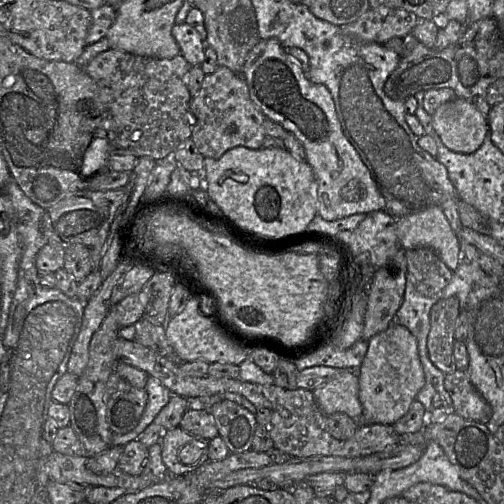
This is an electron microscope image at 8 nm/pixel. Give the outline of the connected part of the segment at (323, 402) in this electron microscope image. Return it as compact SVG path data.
M341 370L331 379L313 390L314 399L327 416L344 412L353 419L360 419L363 407L359 400L357 370Z

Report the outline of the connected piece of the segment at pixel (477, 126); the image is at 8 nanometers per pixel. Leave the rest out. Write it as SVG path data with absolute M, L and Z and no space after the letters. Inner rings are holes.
M456 97L445 102L431 117L443 144L454 152L475 152L488 134L487 117L469 99Z

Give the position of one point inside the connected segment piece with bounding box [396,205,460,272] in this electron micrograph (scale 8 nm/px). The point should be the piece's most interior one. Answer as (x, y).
(428, 227)

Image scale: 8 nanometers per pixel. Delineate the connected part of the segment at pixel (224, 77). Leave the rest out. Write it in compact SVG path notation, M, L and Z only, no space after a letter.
M218 66L214 73L204 77L201 89L191 99L190 113L193 121L191 139L204 157L218 159L226 151L237 146L249 149L263 148L262 145L266 138L264 127L266 116L252 101L245 79L225 66Z

